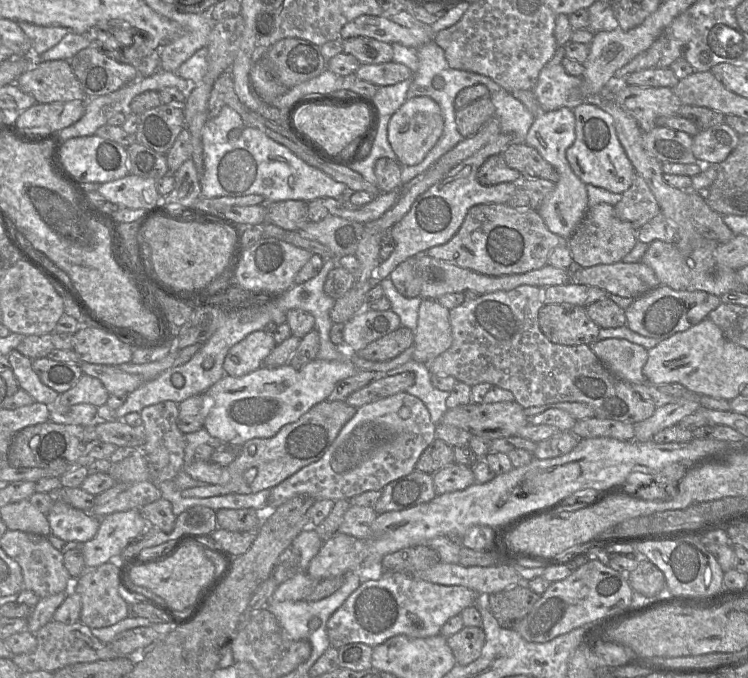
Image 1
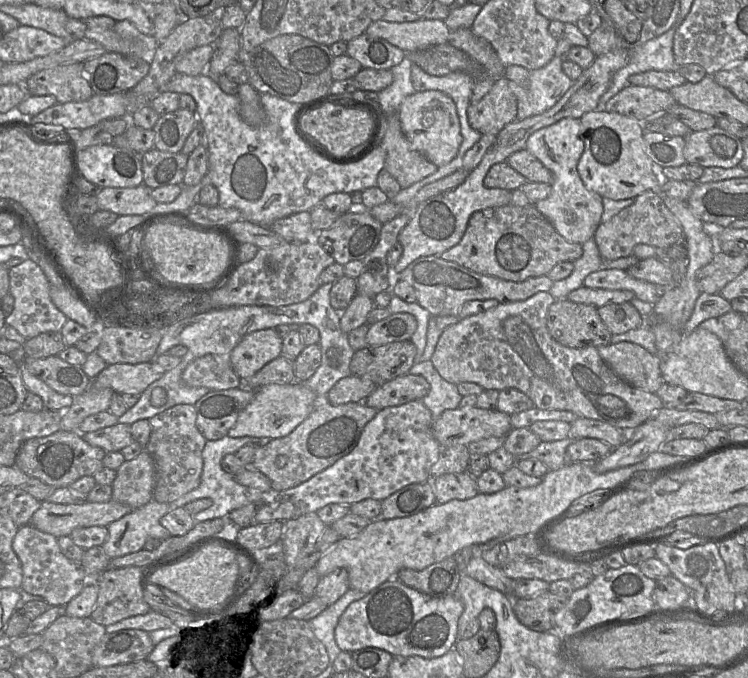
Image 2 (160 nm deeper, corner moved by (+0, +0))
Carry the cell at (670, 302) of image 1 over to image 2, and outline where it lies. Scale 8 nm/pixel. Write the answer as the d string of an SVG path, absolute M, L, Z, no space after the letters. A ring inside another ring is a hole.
M701 292L693 312L684 326L684 336L699 327L703 321L722 316L731 310L730 301L721 294Z

